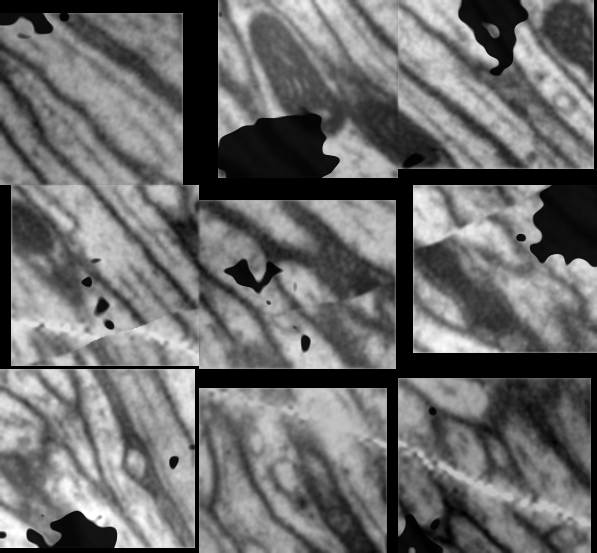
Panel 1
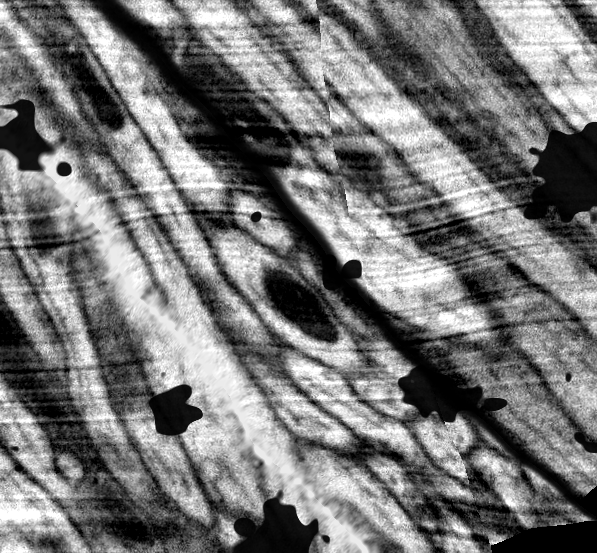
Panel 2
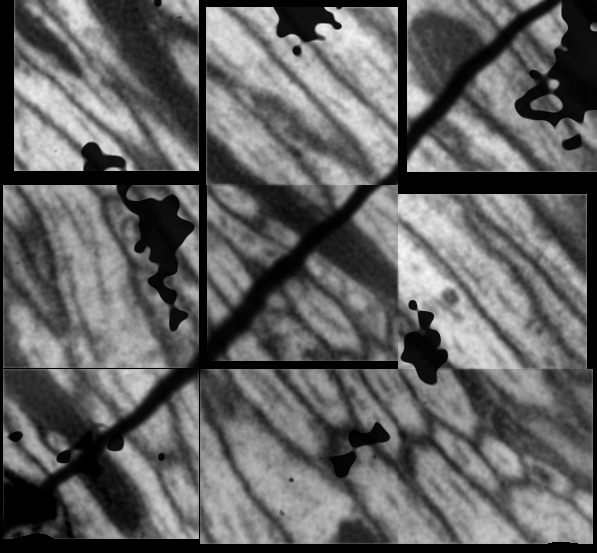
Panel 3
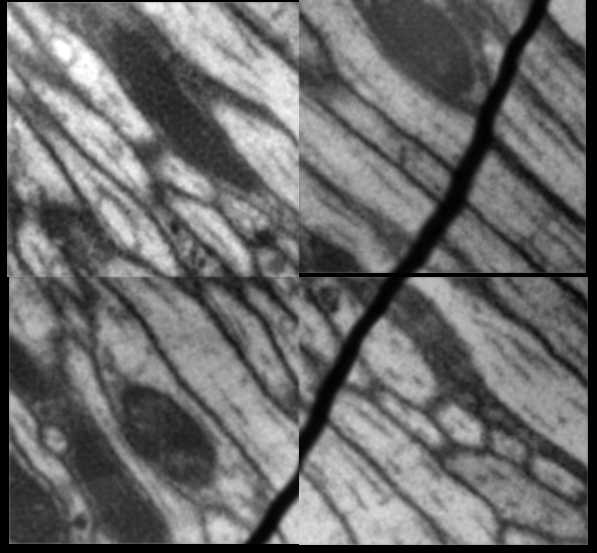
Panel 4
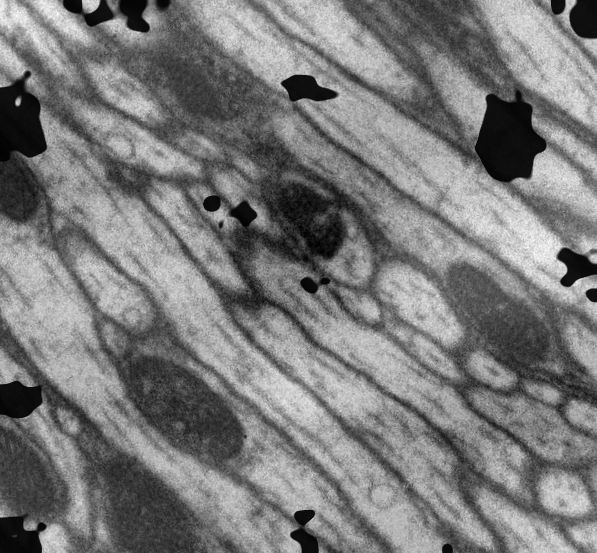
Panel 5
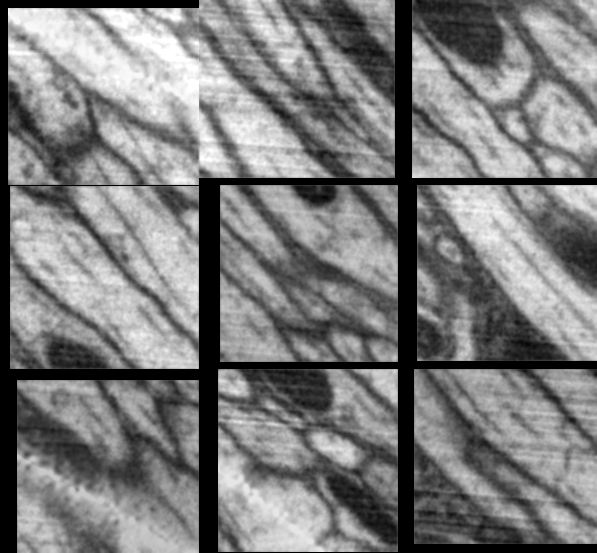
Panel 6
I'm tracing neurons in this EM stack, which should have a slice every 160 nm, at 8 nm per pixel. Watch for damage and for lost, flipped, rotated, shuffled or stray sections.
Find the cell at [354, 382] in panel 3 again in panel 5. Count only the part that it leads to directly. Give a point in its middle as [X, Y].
[360, 304]

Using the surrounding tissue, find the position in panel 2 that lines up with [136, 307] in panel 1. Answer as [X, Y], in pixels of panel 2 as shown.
[117, 299]

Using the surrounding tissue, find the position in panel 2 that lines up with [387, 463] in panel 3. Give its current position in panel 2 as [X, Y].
[403, 477]

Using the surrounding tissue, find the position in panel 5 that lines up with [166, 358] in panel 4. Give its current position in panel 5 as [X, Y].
[173, 331]

